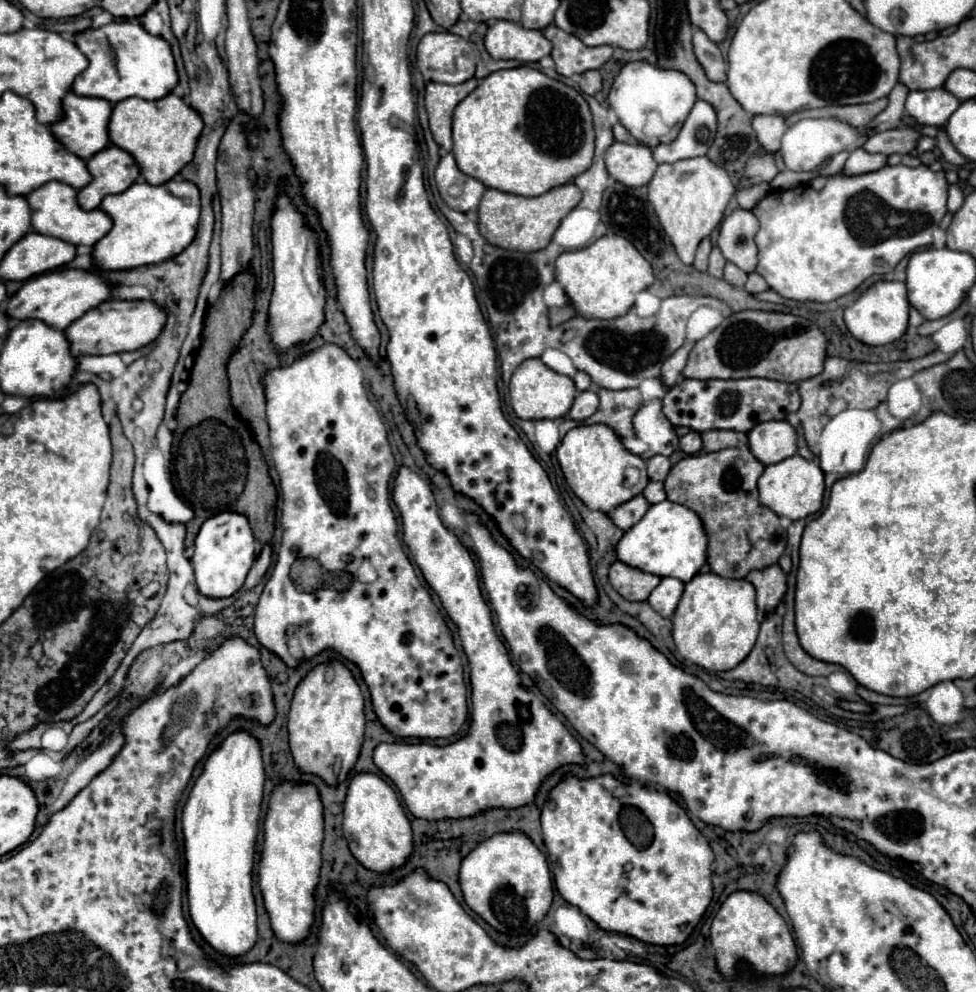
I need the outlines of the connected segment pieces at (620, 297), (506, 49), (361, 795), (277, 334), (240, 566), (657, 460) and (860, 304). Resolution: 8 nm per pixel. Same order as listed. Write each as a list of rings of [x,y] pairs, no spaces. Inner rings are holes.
[[[613,233],[599,237],[585,249],[559,255],[555,279],[565,289],[579,315],[589,319],[617,319],[625,315],[635,303],[635,295],[655,281],[649,261],[633,247],[633,243]]]
[[[497,21],[485,35],[485,47],[493,59],[517,59],[533,63],[551,53],[551,43],[541,31],[525,29],[513,21]]]
[[[357,773],[349,781],[345,809],[343,809],[343,833],[349,841],[349,849],[355,859],[377,873],[397,869],[407,861],[413,851],[413,833],[409,819],[393,791],[393,787],[375,773]]]
[[[281,195],[277,205],[275,205],[275,213],[273,213],[273,297],[271,297],[271,307],[269,307],[269,323],[273,323],[273,343],[277,343],[277,347],[281,351],[289,349],[291,345],[295,345],[297,341],[309,341],[319,325],[325,321],[325,289],[321,283],[321,275],[319,275],[319,283],[315,287],[315,291],[309,287],[305,275],[303,275],[303,265],[305,265],[305,257],[307,257],[307,249],[309,249],[309,241],[313,237],[313,231],[305,227],[305,217],[301,213],[297,213],[297,209],[293,207],[293,203]]]
[[[223,511],[209,517],[195,537],[195,553],[191,557],[199,593],[213,599],[231,597],[235,591],[241,589],[253,565],[253,559],[255,559],[255,537],[245,515],[235,511]]]
[[[653,455],[649,461],[647,461],[647,471],[649,471],[649,479],[651,481],[663,481],[667,477],[671,469],[671,463],[665,455]]]
[[[877,281],[873,283],[853,305],[849,305],[843,313],[847,331],[867,345],[887,345],[897,341],[907,329],[909,317],[909,299],[907,287],[901,281]]]

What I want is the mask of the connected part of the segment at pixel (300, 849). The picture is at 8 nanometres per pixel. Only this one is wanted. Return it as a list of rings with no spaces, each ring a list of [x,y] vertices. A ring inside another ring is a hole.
[[[281,781],[269,799],[267,817],[263,823],[265,841],[259,861],[259,887],[271,929],[277,939],[297,945],[307,939],[315,921],[313,891],[319,885],[321,843],[323,843],[323,803],[313,783]]]

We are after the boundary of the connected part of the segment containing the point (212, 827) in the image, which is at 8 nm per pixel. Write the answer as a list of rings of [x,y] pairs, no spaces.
[[[233,731],[207,759],[189,799],[183,807],[183,839],[185,839],[185,879],[189,915],[201,937],[221,955],[241,957],[257,941],[255,901],[253,901],[253,855],[259,831],[259,813],[263,799],[265,767],[259,741],[247,731]]]

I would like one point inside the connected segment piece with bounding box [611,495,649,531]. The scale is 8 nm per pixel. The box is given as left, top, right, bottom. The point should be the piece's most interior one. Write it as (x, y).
(626, 515)

